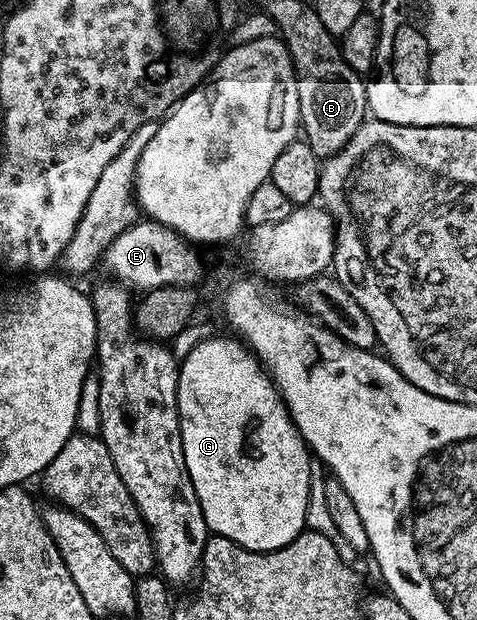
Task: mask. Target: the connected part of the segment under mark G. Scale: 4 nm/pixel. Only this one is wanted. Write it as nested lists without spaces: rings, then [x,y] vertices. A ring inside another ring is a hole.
[[[213,334],[179,361],[182,454],[209,533],[230,538],[230,542],[251,552],[273,552],[305,531],[314,460],[263,364],[239,339],[228,336]]]

